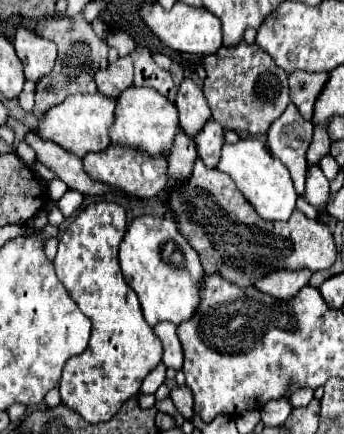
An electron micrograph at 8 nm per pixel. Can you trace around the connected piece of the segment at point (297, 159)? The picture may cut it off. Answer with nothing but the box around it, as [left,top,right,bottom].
[267,106,313,194]

